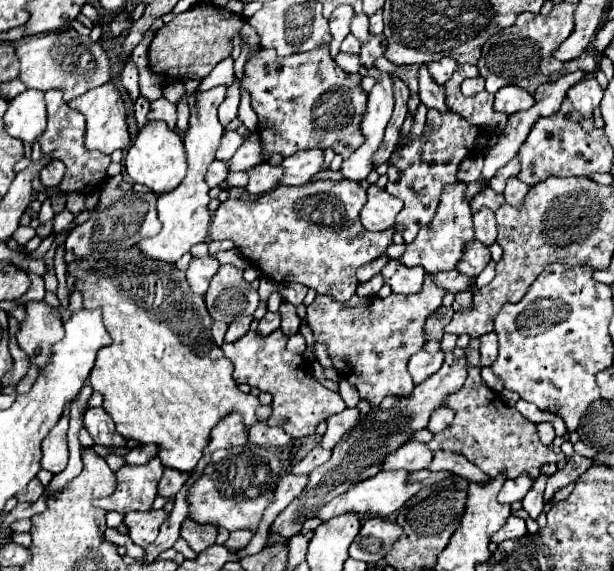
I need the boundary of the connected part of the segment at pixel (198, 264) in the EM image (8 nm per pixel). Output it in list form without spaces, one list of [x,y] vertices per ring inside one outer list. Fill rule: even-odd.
[[[202,257],[202,259],[192,259],[190,267],[186,269],[186,279],[190,283],[190,289],[196,291],[198,295],[204,295],[208,291],[208,283],[212,279],[212,275],[216,275],[220,263],[216,259]]]

